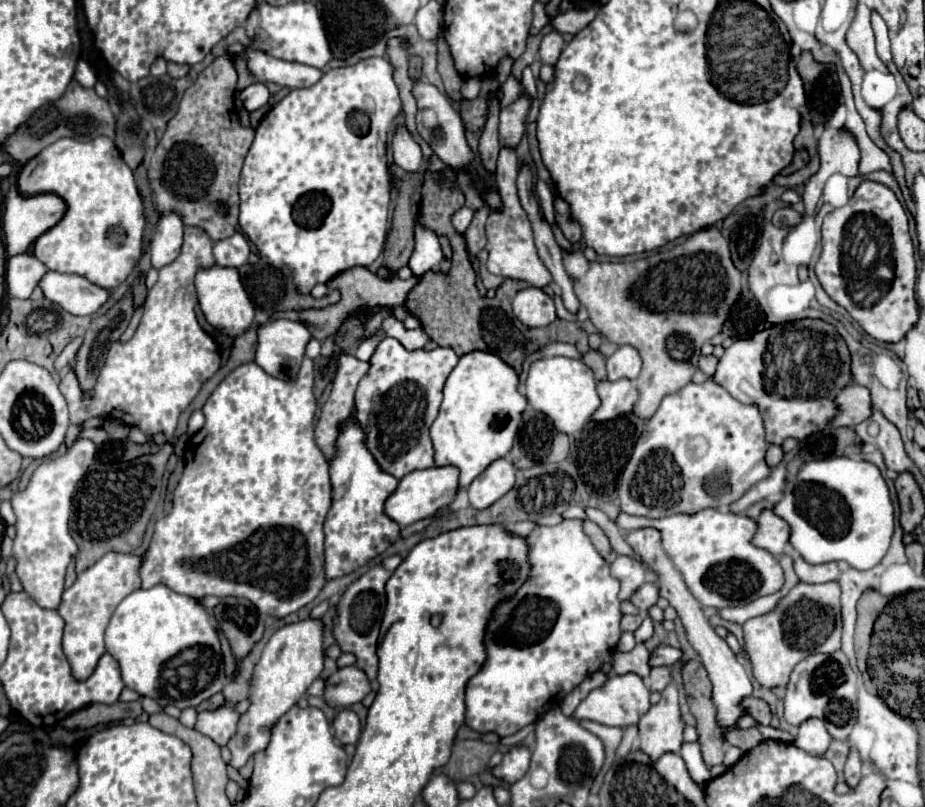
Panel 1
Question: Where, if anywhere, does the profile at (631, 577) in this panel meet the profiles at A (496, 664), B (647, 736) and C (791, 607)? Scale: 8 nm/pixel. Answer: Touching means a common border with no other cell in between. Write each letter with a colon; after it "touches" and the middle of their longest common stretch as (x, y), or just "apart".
A: touches (617, 580)
B: apart
C: apart

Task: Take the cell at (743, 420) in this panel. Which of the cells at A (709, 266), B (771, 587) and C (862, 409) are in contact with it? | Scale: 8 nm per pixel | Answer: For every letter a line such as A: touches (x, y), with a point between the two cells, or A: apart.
A: touches (665, 395)
B: touches (673, 514)
C: apart

